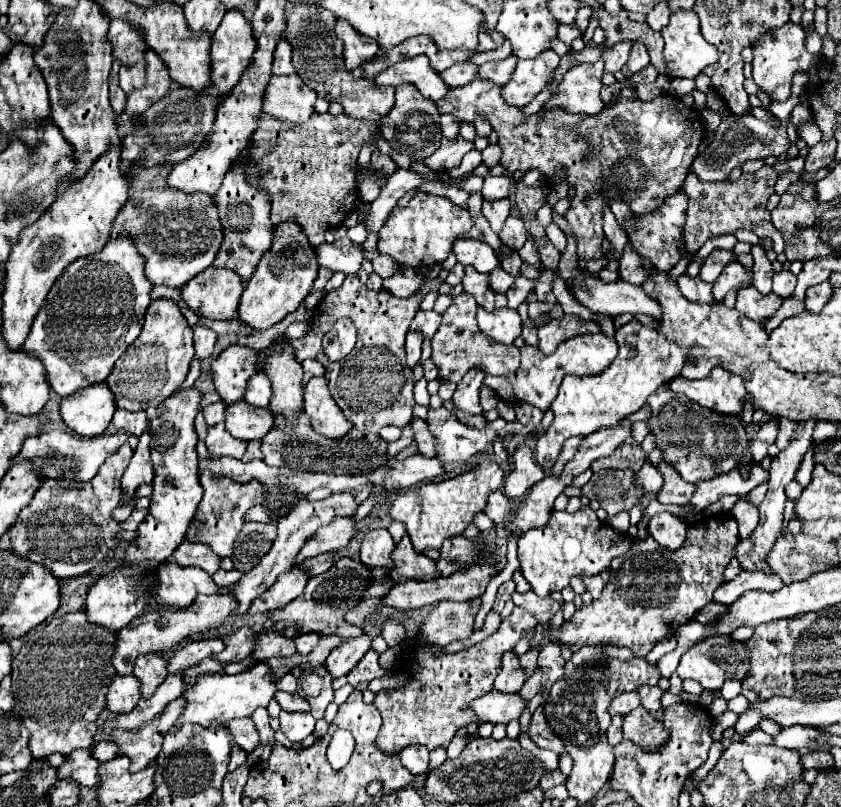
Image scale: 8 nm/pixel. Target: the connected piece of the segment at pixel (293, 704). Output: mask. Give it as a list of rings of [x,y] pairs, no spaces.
[[[276,692],[276,700],[282,706],[282,710],[286,710],[286,712],[308,712],[310,710],[310,704],[298,692],[294,692],[294,694]]]

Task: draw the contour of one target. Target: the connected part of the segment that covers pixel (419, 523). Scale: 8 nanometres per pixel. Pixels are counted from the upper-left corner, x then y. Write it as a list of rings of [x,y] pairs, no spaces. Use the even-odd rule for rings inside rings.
[[[486,458],[474,470],[454,476],[450,480],[428,482],[406,492],[400,492],[390,504],[388,514],[394,522],[402,522],[406,526],[406,532],[418,552],[424,552],[424,548],[440,550],[446,538],[460,536],[462,530],[472,522],[474,514],[484,510],[488,494],[492,490],[498,490],[502,486],[502,480],[504,480],[502,468],[492,458]]]

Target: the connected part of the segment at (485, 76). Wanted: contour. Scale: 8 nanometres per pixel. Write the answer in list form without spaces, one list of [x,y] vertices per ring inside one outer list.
[[[508,56],[506,60],[500,60],[500,62],[486,62],[486,64],[478,66],[478,78],[504,86],[504,82],[510,80],[510,76],[516,68],[516,62],[518,62],[516,56]]]

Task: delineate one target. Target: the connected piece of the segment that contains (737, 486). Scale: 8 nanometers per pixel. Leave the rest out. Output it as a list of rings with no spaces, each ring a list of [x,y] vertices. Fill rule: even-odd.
[[[750,462],[748,464],[752,474],[750,474],[750,480],[744,480],[740,474],[738,474],[738,468],[734,468],[732,472],[728,474],[718,474],[710,480],[698,480],[694,486],[696,486],[696,494],[692,494],[690,502],[684,506],[684,510],[678,514],[682,520],[686,518],[686,514],[692,512],[692,508],[698,512],[698,510],[704,510],[706,506],[710,506],[712,502],[716,502],[718,498],[726,496],[726,494],[734,494],[734,496],[744,496],[748,494],[752,488],[756,488],[758,484],[766,482],[768,480],[768,472],[760,466],[760,464],[754,464]]]

